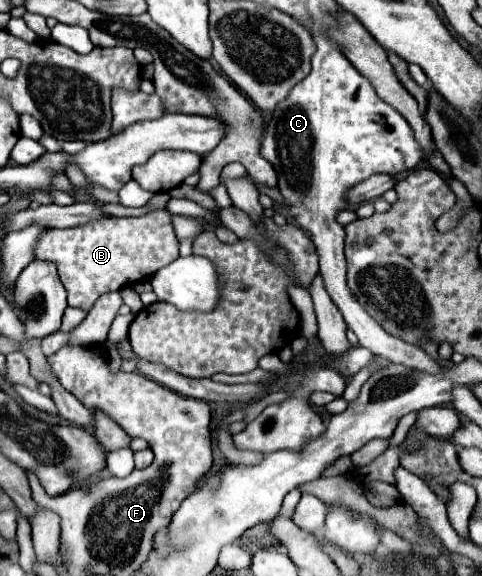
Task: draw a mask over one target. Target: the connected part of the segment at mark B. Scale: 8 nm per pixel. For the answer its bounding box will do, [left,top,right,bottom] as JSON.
[34,209,178,311]

